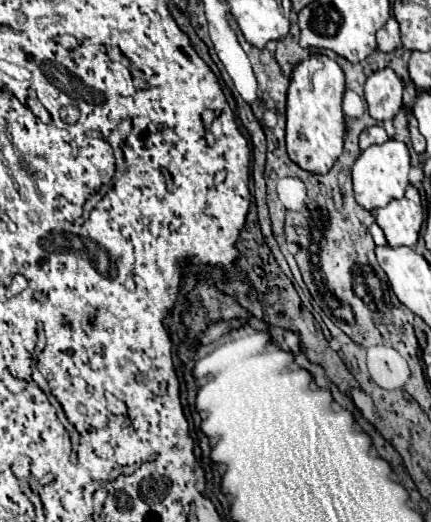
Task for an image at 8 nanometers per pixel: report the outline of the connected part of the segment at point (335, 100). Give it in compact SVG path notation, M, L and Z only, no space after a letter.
M313 54L305 62L301 62L293 72L293 80L287 92L287 154L297 166L311 174L327 174L343 152L343 94L345 74L327 56Z

